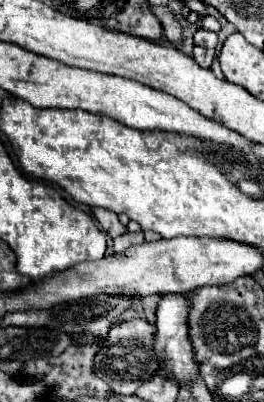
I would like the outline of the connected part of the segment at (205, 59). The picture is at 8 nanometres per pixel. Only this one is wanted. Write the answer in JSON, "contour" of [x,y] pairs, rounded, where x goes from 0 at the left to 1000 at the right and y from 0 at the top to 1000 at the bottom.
{"contour":[[[735,114],[735,134],[727,144],[773,164],[773,169],[795,169],[803,164],[803,144],[811,144],[811,124],[788,124],[788,119],[758,119],[758,114]]]}

